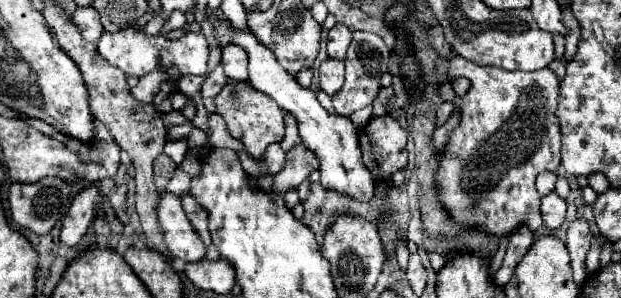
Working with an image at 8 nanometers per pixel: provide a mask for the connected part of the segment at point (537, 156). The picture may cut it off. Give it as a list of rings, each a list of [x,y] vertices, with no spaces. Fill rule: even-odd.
[[[455,56],[451,60],[451,68],[449,68],[449,76],[451,78],[459,78],[459,76],[465,76],[471,80],[471,88],[469,92],[463,96],[463,98],[457,98],[453,88],[451,88],[451,82],[443,82],[441,86],[441,96],[443,100],[451,100],[455,104],[455,108],[461,108],[463,116],[461,116],[461,124],[451,132],[449,136],[449,142],[445,146],[445,152],[443,152],[443,160],[441,160],[441,168],[437,172],[437,186],[441,190],[439,194],[439,200],[441,204],[447,208],[447,212],[451,212],[451,216],[457,220],[457,222],[463,222],[463,224],[477,224],[477,226],[485,226],[487,232],[495,234],[495,236],[503,236],[505,232],[513,232],[517,226],[521,224],[527,224],[533,232],[537,228],[541,228],[543,220],[541,220],[541,212],[539,212],[539,200],[541,196],[537,194],[535,190],[535,178],[539,172],[545,172],[545,170],[557,170],[557,166],[561,164],[561,130],[559,130],[559,120],[555,116],[555,110],[557,110],[557,98],[559,98],[559,80],[555,76],[555,72],[551,72],[549,68],[545,70],[535,70],[535,72],[507,72],[507,70],[501,70],[501,68],[487,68],[487,66],[477,66],[477,64],[471,64],[469,60],[461,58],[461,56]]]

